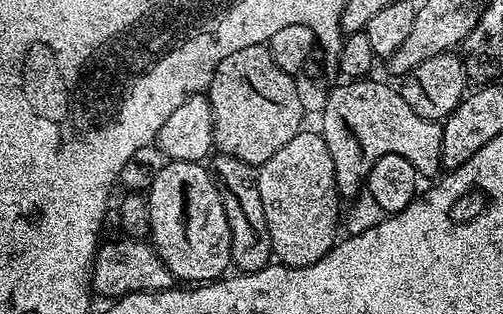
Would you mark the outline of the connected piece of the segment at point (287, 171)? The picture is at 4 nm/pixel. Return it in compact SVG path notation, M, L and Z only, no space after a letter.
M317 130L299 131L288 145L272 153L272 157L257 168L257 173L273 258L287 267L307 267L320 261L340 239L340 196L332 153L328 153L322 134Z

